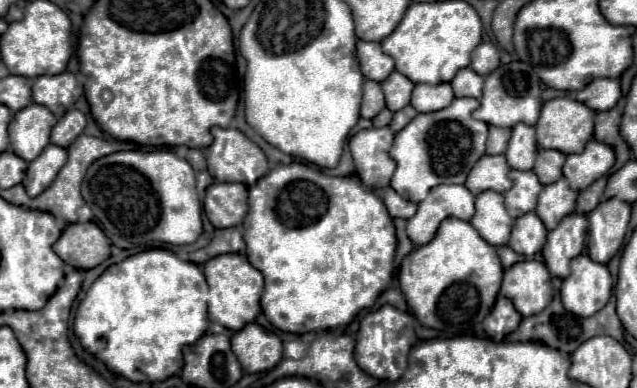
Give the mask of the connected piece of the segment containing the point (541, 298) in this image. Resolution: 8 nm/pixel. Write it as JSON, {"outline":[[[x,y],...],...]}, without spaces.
{"outline":[[[520,261],[504,271],[500,295],[508,297],[522,317],[540,313],[552,301],[552,281],[544,263]]]}

